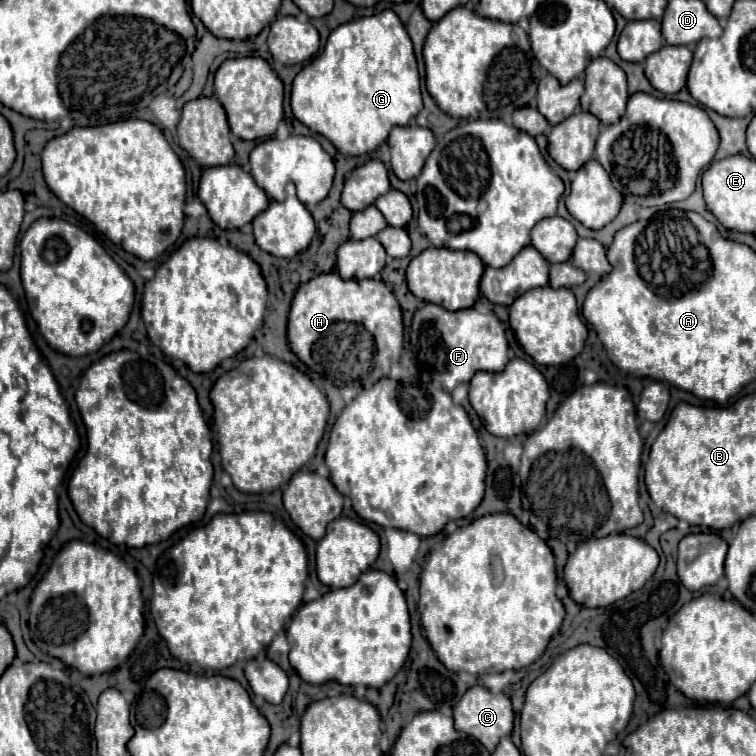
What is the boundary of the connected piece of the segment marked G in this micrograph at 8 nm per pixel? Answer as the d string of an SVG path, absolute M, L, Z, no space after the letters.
M392 9L336 27L326 47L296 77L290 97L294 117L328 137L344 155L378 149L394 125L408 125L422 109L420 75L412 41Z

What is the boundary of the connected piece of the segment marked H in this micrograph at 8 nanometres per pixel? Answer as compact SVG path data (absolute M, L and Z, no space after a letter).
M336 271L320 273L308 283L300 285L292 309L288 315L288 341L292 351L316 373L326 377L336 385L356 383L360 387L370 387L378 379L386 377L392 363L400 359L404 345L404 323L402 309L392 289L384 281L376 279L342 279Z

